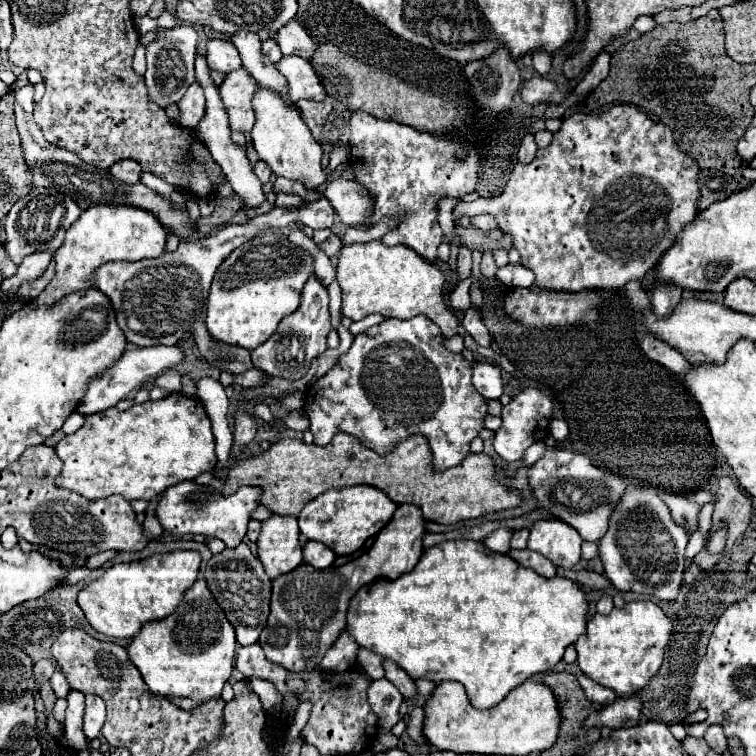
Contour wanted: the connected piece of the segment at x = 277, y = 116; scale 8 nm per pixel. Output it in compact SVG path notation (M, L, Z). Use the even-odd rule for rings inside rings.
M258 88L254 94L254 110L256 110L256 126L252 128L252 144L274 174L284 176L288 180L298 180L306 186L306 190L316 190L320 184L326 182L328 175L340 164L349 161L348 146L336 146L331 152L331 162L326 169L322 168L322 146L314 140L310 130L306 128L300 114L292 108L282 104L282 98L266 88Z

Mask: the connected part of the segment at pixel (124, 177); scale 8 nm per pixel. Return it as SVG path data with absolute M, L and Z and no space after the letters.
M120 160L116 162L112 168L110 168L112 176L122 180L122 182L128 182L128 184L136 184L140 182L140 174L142 174L142 166L136 162L136 160Z

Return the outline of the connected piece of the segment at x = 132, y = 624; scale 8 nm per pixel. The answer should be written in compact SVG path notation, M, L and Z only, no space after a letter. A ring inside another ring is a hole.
M174 550L128 564L114 564L100 578L82 588L78 606L96 632L114 638L132 638L140 632L142 624L166 618L178 606L184 590L194 584L198 574L200 554L196 550Z

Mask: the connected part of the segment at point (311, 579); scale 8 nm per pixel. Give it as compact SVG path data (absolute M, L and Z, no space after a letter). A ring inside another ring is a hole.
M402 504L394 512L390 524L378 534L374 546L360 558L338 568L330 566L324 570L312 568L310 564L300 564L292 572L274 578L268 624L258 640L266 652L266 658L284 666L288 672L306 672L318 668L326 650L346 628L346 612L356 592L380 578L396 580L404 572L410 572L422 556L422 536L422 512L418 512L414 504Z

